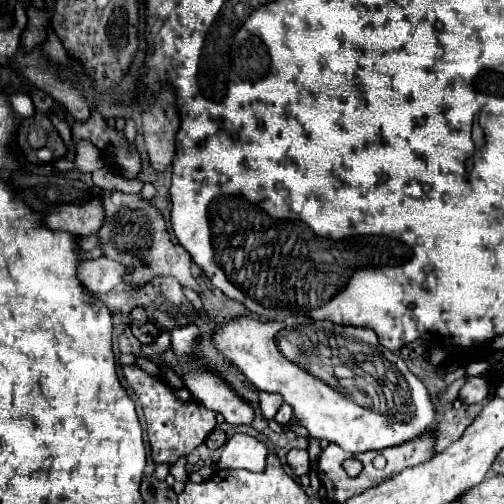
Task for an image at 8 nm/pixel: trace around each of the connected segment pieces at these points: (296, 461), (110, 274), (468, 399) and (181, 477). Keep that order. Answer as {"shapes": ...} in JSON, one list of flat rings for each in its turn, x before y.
{"shapes":[[[290,450,288,452,288,464,294,470,296,476,304,476,310,470,310,458,306,450]],[[106,256,96,260,84,260,76,272,82,286,92,294,110,292,114,286,122,282,124,274,126,274,126,268,114,260,108,260]],[[468,376,464,386,460,388,458,398,462,400,462,404,476,404,488,398,488,394,490,394,490,382,484,376]],[[182,457,170,467,170,474,175,478,175,480,182,481,184,483,187,482,189,475,185,468,186,463,186,457]]]}

